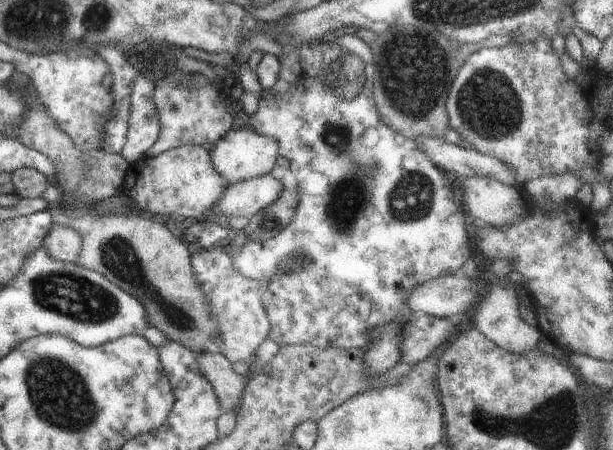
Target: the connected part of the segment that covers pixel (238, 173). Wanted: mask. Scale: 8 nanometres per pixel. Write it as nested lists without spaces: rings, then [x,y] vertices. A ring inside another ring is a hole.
[[[249,129],[228,130],[220,139],[209,146],[210,163],[218,175],[222,175],[228,183],[236,183],[248,178],[269,173],[274,165],[277,152],[276,139],[268,135],[260,135]]]

